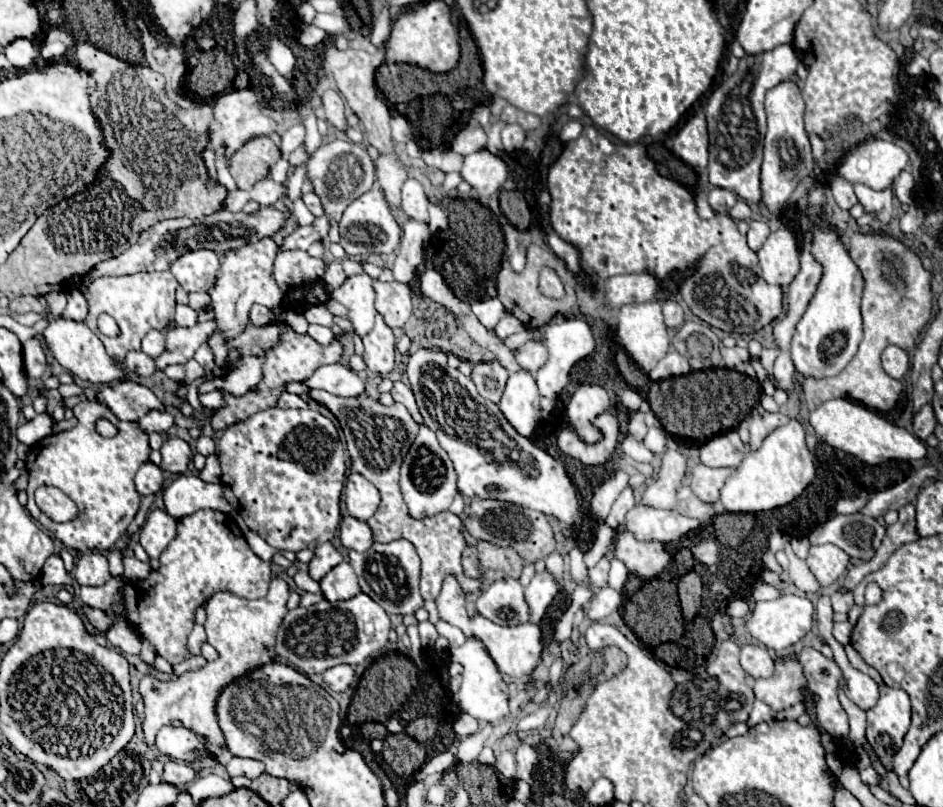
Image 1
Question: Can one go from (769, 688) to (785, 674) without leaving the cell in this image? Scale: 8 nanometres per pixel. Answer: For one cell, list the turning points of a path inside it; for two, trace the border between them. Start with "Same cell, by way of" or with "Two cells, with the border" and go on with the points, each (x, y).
Same cell, by way of (779, 685)

